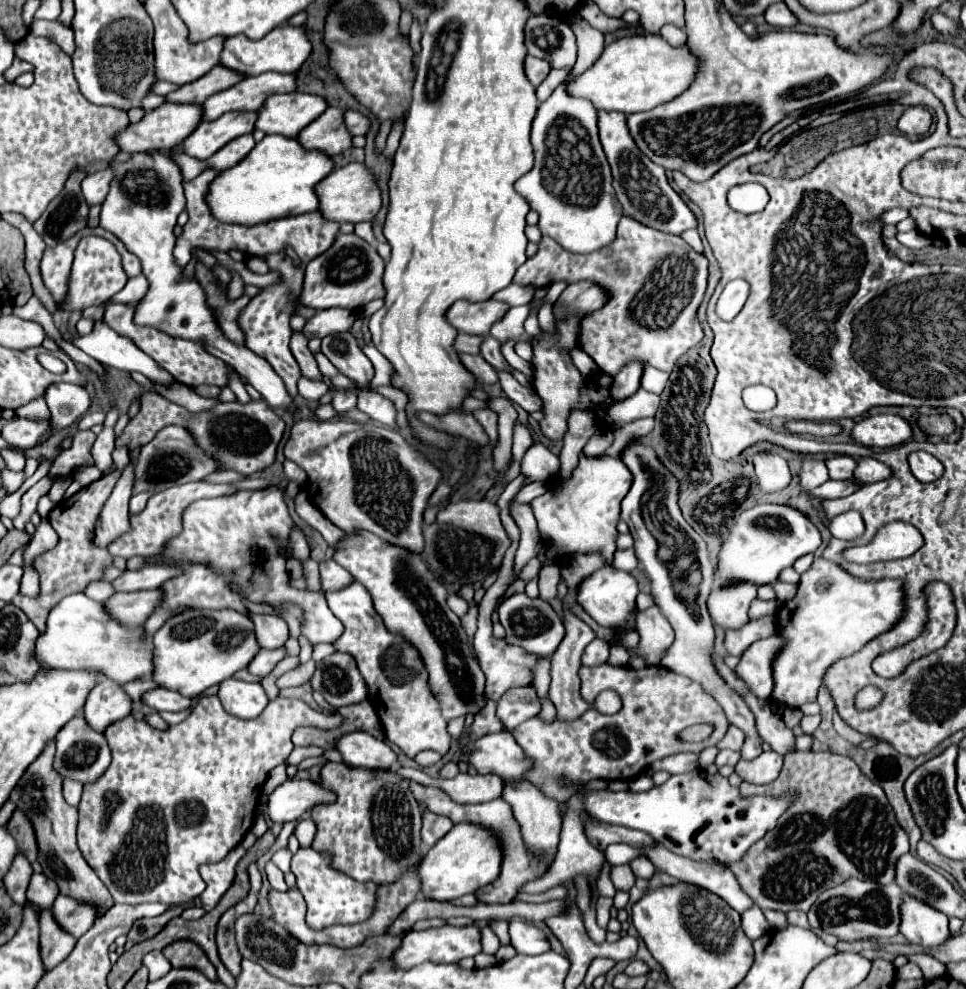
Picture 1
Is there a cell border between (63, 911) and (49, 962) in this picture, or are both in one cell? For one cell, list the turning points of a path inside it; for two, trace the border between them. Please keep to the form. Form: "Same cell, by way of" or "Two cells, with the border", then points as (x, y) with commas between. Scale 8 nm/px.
Two cells, with the border (51, 909), (56, 922), (77, 939)

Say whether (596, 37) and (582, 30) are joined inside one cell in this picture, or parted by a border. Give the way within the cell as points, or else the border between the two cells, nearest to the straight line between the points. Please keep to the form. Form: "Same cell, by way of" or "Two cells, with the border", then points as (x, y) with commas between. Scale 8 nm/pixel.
Same cell, by way of (589, 34)

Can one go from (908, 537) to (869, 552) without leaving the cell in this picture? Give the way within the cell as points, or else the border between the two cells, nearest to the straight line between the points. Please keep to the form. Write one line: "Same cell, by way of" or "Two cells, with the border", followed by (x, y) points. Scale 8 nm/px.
Same cell, by way of (889, 546)

